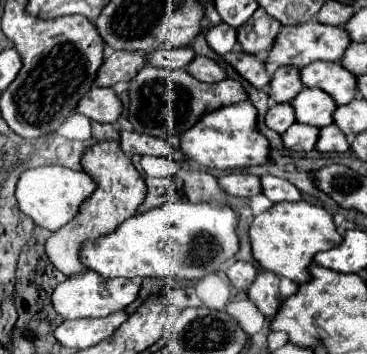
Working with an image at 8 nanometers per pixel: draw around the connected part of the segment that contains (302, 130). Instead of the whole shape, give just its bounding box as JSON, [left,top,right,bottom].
[280,123,320,153]

